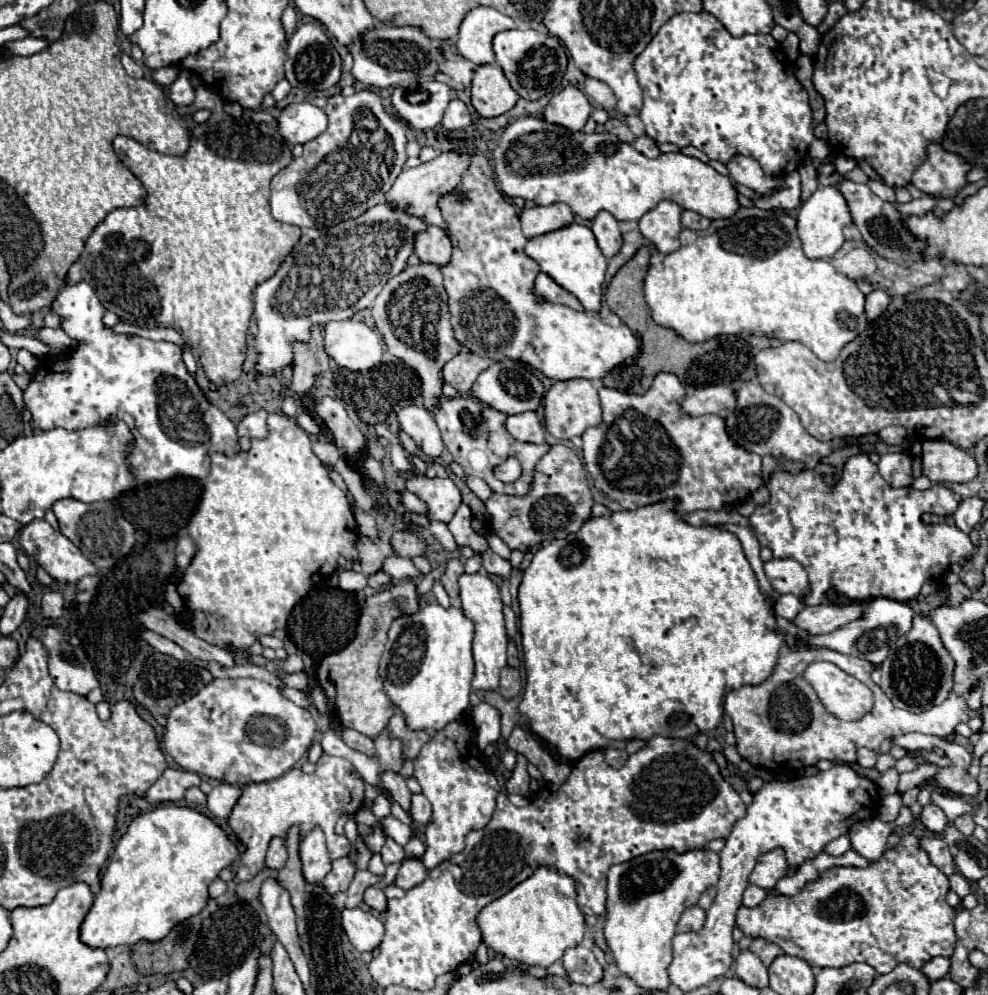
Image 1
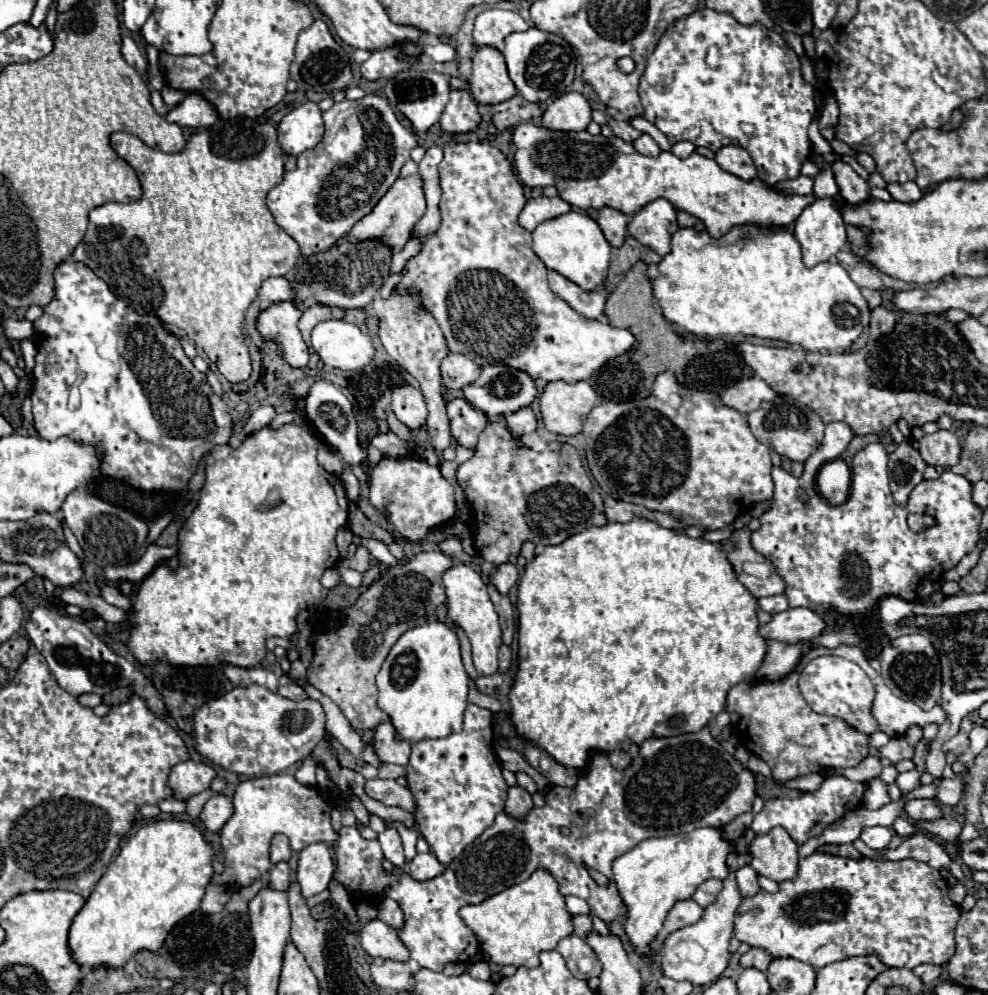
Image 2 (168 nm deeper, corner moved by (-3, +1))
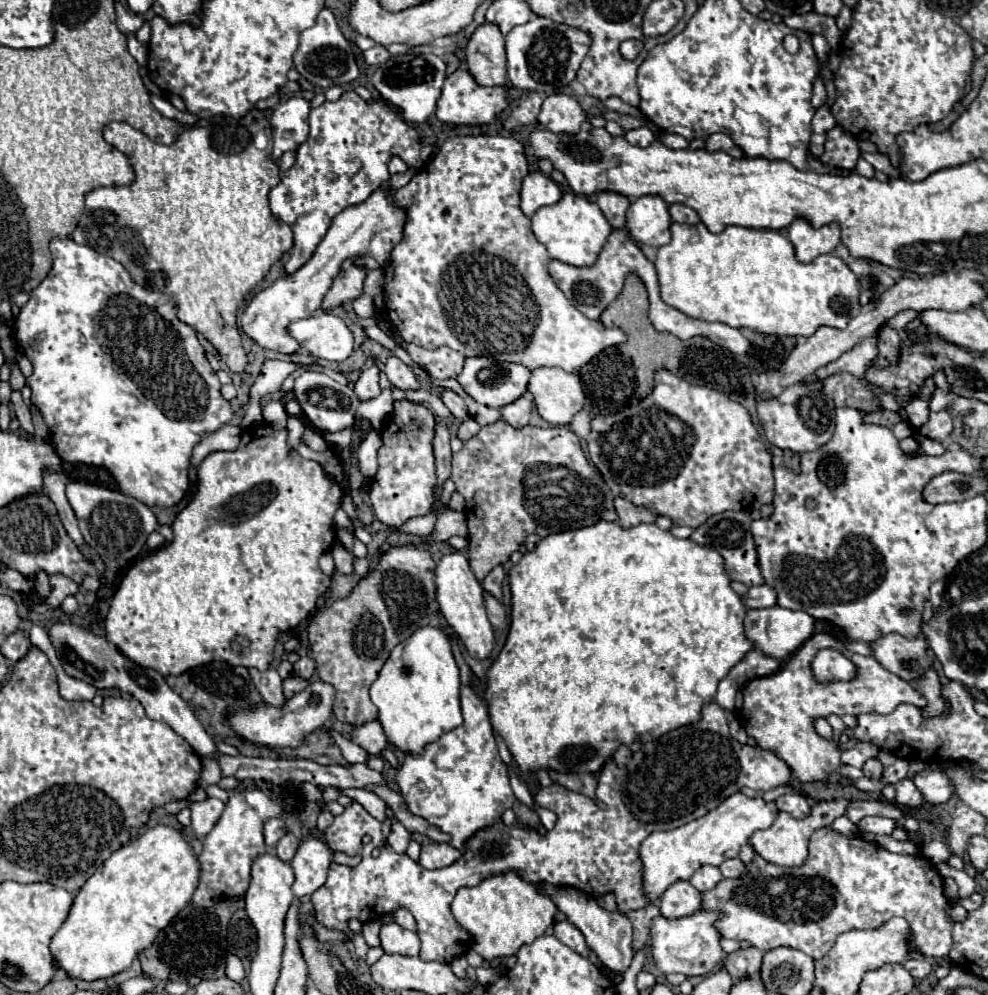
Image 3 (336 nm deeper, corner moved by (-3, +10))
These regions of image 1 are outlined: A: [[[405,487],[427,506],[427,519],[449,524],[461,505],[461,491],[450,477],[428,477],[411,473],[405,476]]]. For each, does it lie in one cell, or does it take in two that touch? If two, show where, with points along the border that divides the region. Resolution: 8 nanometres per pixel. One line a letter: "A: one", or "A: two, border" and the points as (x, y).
A: one

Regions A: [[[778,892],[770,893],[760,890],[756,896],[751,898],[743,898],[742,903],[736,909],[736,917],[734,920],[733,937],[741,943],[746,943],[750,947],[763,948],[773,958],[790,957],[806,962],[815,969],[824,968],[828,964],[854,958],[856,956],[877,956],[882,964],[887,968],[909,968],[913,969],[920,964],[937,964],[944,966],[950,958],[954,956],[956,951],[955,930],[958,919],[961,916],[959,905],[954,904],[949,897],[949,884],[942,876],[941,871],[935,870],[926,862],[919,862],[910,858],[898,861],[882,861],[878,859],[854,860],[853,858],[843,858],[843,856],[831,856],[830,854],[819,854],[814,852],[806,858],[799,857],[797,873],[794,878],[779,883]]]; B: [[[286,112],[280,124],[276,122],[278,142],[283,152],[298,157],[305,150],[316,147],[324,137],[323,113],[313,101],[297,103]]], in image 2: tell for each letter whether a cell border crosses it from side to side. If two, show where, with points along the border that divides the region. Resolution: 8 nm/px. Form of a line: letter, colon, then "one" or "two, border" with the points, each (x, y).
A: one
B: one

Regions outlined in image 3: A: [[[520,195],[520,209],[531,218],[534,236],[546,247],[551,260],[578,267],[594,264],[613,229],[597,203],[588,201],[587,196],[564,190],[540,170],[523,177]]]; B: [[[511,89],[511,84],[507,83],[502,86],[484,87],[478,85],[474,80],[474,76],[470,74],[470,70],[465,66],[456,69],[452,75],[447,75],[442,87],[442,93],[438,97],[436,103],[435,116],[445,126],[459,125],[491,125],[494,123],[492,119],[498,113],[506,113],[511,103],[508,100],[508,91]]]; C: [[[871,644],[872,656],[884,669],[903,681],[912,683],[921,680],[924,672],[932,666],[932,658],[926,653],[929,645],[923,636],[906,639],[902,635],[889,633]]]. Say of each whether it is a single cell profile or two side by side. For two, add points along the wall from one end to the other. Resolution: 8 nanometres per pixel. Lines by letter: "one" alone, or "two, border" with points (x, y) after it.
A: two, border (564, 190), (557, 201), (541, 206), (531, 217)
B: one
C: one

